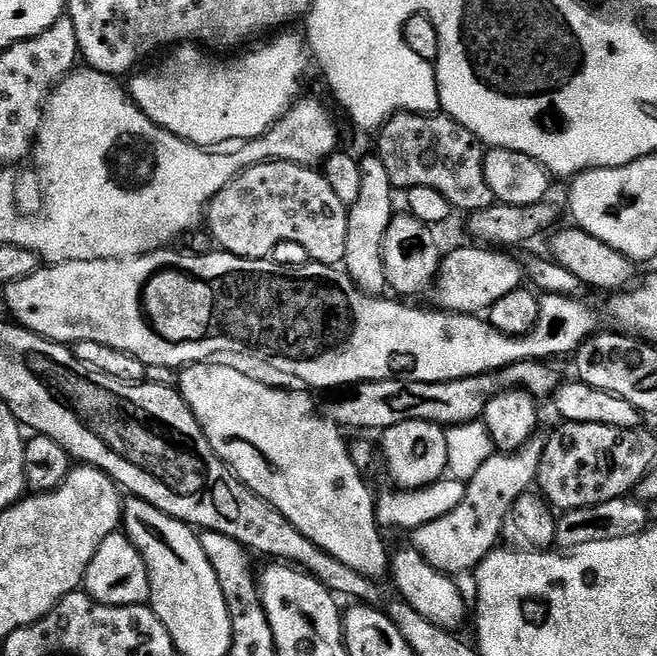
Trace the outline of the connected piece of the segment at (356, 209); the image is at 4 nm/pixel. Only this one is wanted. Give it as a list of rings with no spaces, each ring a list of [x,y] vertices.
[[[370,154],[370,176],[364,184],[364,190],[359,190],[358,198],[349,207],[347,220],[347,238],[346,238],[346,254],[344,255],[344,271],[351,278],[356,289],[363,292],[365,296],[371,298],[381,297],[387,289],[387,280],[385,278],[385,266],[383,256],[383,244],[385,232],[389,228],[389,222],[394,215],[392,209],[392,197],[394,189],[389,180],[389,174],[385,172],[384,190],[380,190],[380,164],[372,162],[372,154]]]

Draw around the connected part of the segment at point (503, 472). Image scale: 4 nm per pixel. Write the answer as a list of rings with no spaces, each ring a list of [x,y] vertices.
[[[533,438],[517,452],[494,454],[482,462],[478,474],[467,480],[465,497],[454,510],[420,528],[411,529],[411,547],[434,570],[445,574],[471,573],[497,547],[496,539],[500,530],[505,529],[510,505],[531,489],[528,487],[536,484],[536,471],[543,449],[543,443]]]

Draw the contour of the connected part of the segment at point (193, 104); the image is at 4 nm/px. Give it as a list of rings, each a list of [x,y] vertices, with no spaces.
[[[286,36],[266,48],[258,49],[257,52],[247,52],[240,54],[245,56],[240,56],[237,60],[215,60],[212,57],[215,55],[199,47],[177,47],[171,53],[173,56],[161,68],[156,68],[153,72],[141,71],[136,74],[141,76],[131,77],[131,80],[133,79],[132,84],[130,83],[131,98],[158,127],[182,138],[188,144],[195,144],[198,148],[216,150],[221,146],[228,146],[220,144],[228,144],[231,140],[254,141],[283,118],[301,95],[300,75],[304,72],[306,48],[301,37],[299,40],[296,36]]]

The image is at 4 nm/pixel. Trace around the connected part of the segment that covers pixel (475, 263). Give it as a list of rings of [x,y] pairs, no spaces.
[[[480,246],[482,248],[456,248],[452,253],[445,255],[440,262],[440,271],[434,280],[434,288],[436,286],[436,300],[441,309],[449,312],[459,312],[461,314],[484,314],[488,309],[494,306],[494,302],[498,302],[498,298],[506,298],[506,294],[510,294],[515,288],[521,287],[522,273],[521,265],[515,260],[512,261],[503,251],[492,250],[489,247]]]

